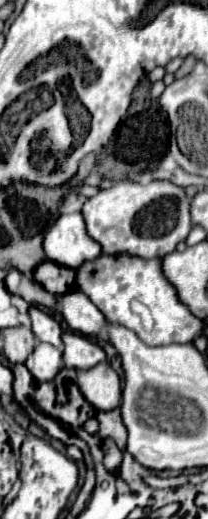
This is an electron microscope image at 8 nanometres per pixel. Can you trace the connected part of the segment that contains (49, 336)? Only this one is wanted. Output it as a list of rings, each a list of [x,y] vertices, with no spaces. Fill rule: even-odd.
[[[35,305],[29,307],[29,315],[31,315],[31,323],[33,323],[33,335],[39,341],[59,347],[61,345],[61,325],[49,313],[41,311]]]

